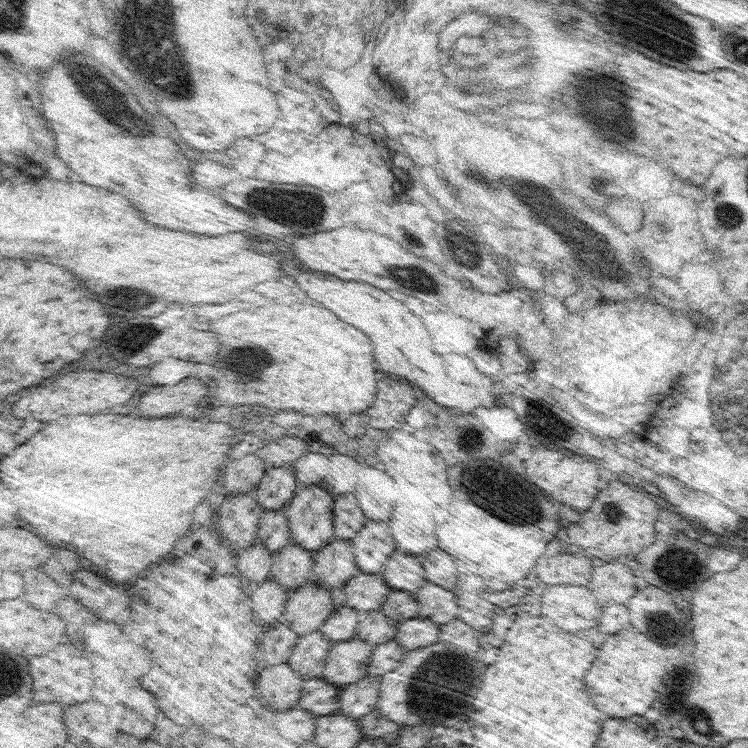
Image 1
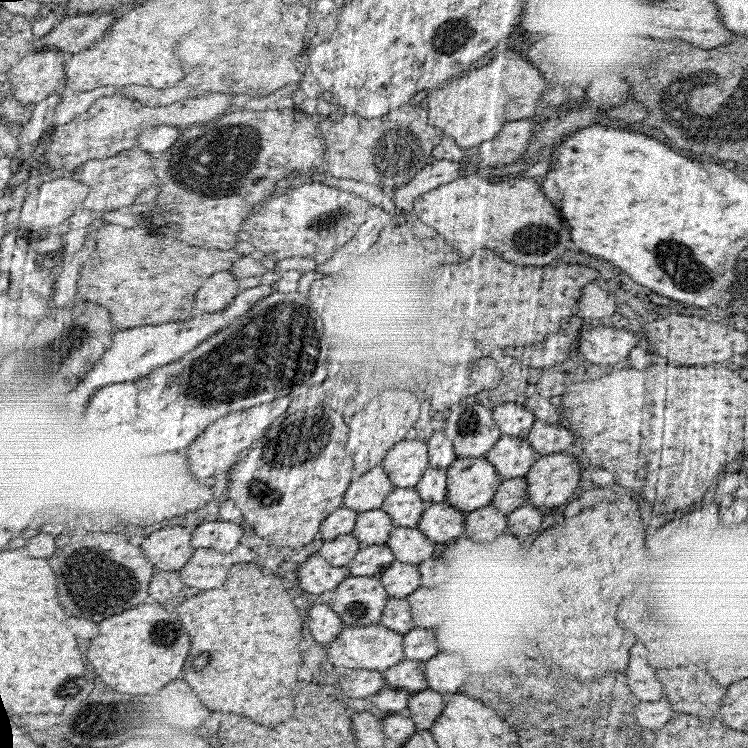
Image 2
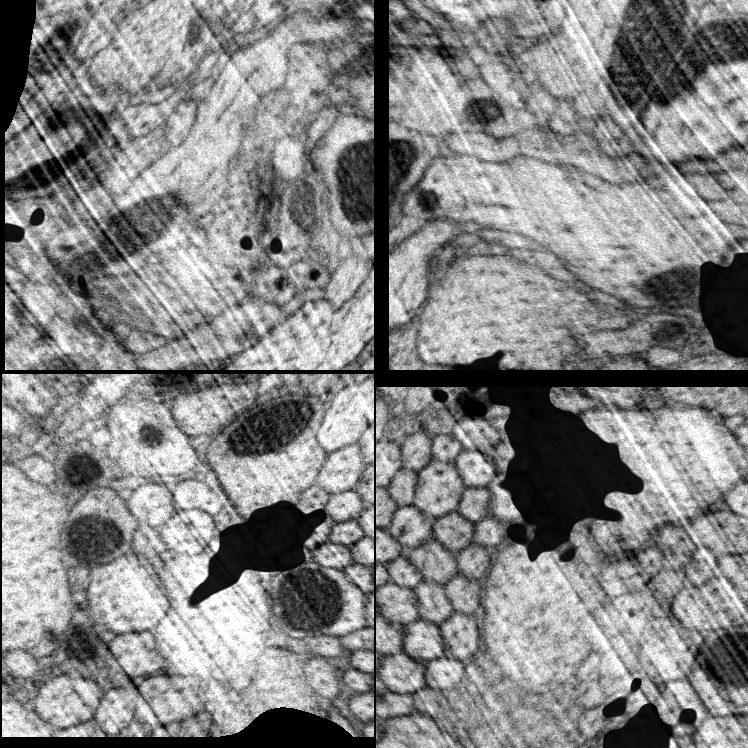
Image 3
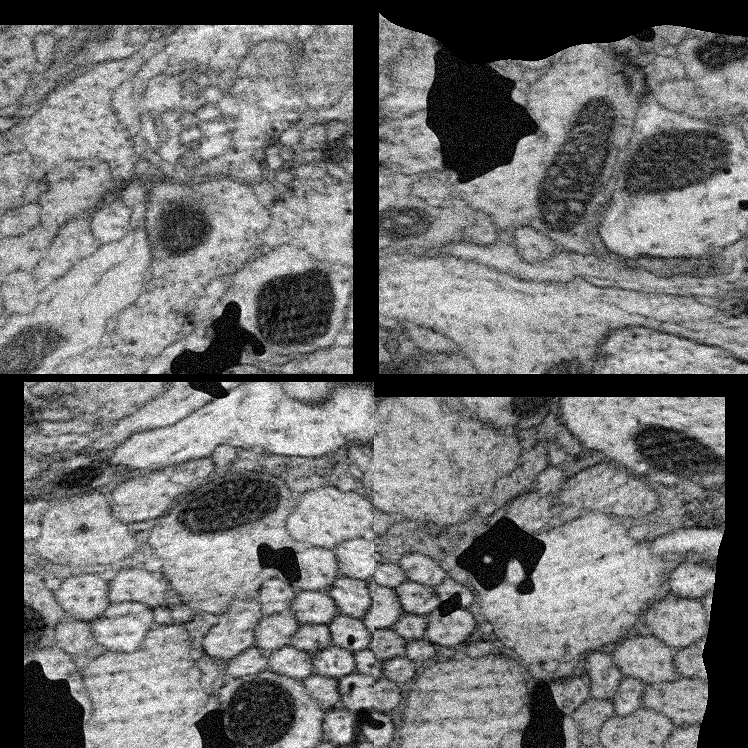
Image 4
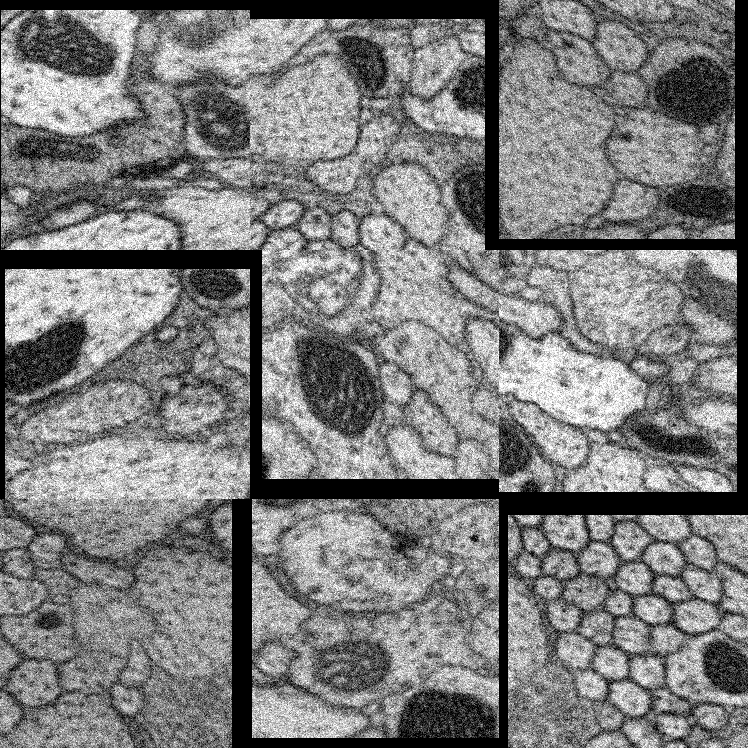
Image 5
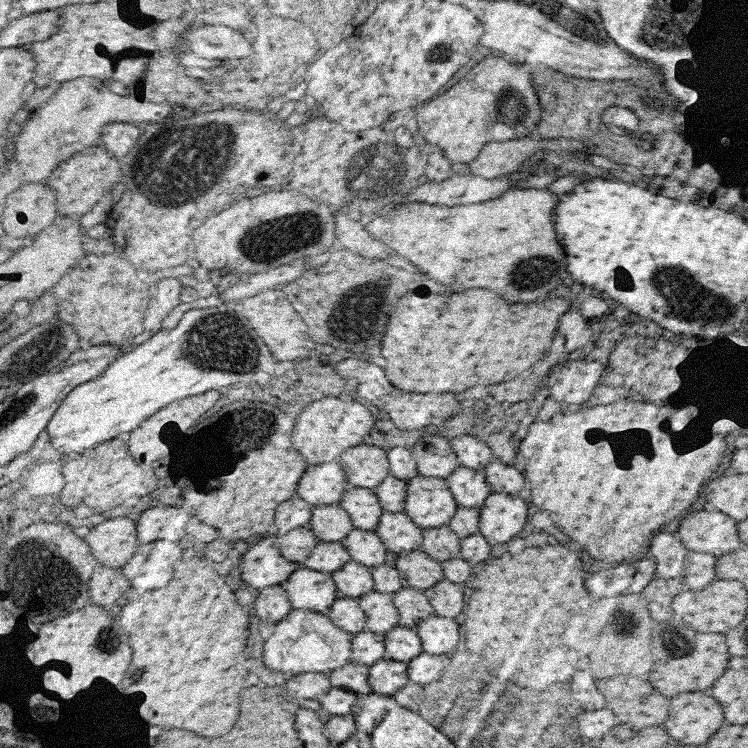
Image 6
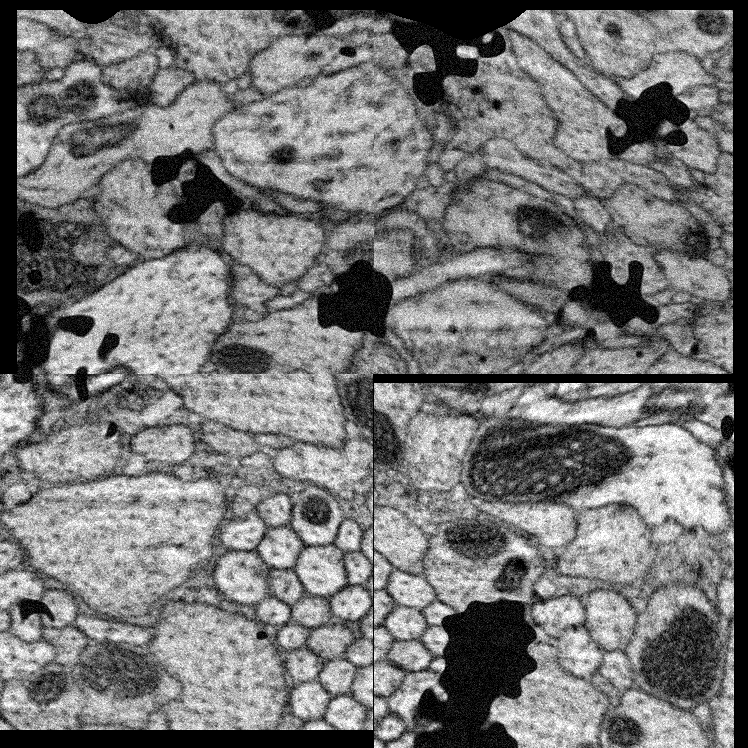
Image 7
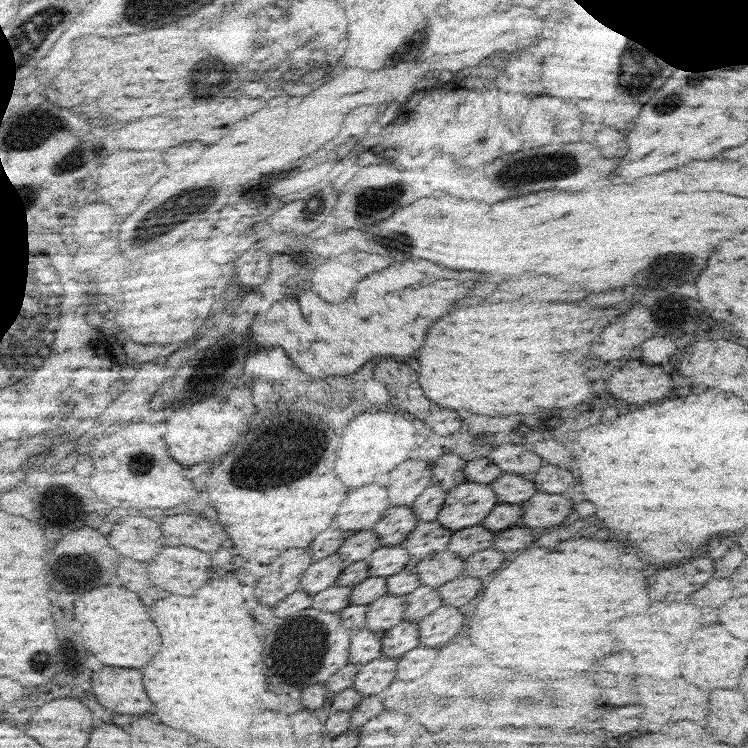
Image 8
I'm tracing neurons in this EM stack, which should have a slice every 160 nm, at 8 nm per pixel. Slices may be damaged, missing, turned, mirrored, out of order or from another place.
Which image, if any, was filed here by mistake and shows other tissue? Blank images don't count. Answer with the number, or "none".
none

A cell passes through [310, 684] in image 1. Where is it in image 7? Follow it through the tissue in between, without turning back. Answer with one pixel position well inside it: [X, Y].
[346, 714]

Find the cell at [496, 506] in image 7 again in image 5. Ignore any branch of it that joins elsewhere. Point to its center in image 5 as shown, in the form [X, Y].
[568, 447]

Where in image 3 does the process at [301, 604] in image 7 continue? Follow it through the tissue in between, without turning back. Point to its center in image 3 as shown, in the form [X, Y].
[454, 531]

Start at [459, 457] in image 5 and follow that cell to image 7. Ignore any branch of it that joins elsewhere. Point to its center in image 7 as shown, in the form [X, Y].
[693, 275]

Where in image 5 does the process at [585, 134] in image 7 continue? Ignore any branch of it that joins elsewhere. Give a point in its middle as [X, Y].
[414, 279]

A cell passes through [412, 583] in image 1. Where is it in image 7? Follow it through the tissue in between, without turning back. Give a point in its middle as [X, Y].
[406, 623]

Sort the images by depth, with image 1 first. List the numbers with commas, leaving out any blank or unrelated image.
1, 8, 3, 4, 5, 6, 2, 7

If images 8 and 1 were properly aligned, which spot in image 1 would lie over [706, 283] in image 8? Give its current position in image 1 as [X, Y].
[95, 319]

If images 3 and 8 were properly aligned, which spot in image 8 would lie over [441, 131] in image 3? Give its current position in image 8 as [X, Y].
[433, 172]

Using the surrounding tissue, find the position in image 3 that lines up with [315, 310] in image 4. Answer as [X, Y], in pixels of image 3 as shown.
[396, 184]

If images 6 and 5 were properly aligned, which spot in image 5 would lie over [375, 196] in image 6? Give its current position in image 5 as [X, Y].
[356, 692]

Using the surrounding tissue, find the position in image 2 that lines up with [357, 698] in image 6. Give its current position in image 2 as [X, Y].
[410, 692]

